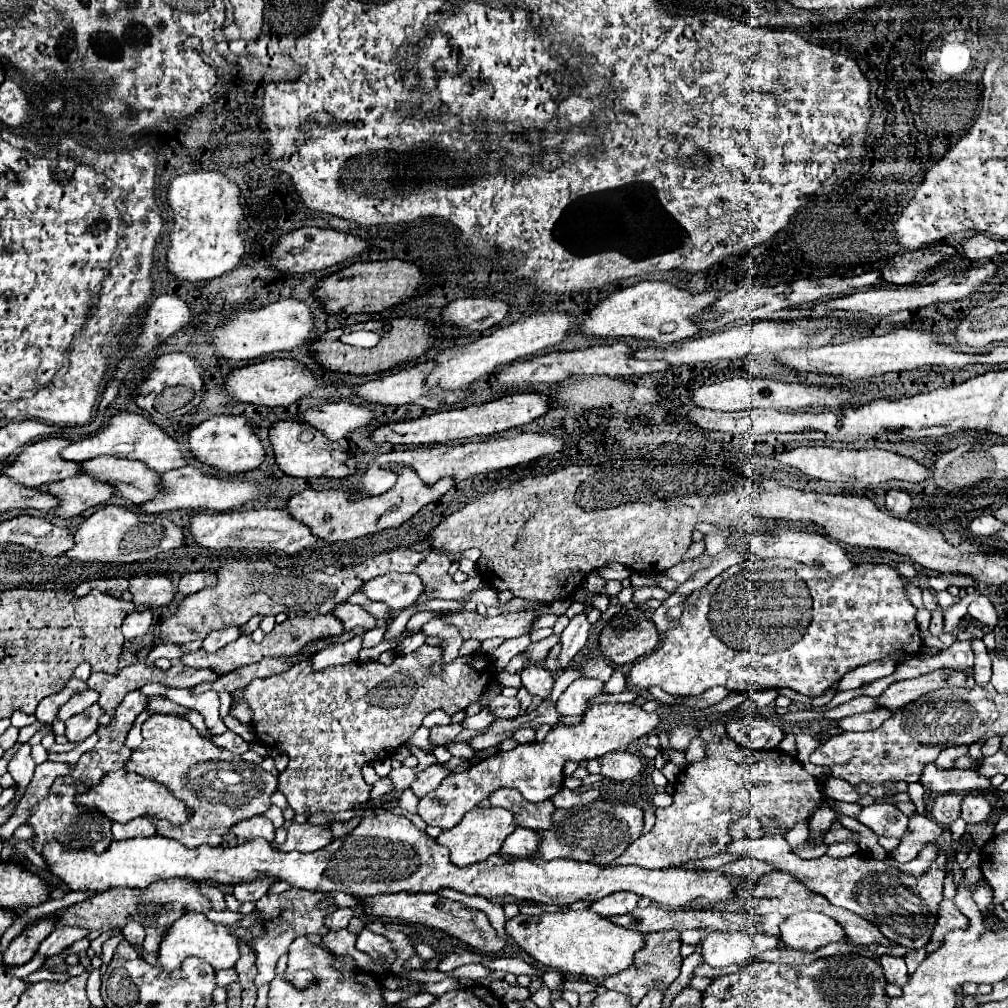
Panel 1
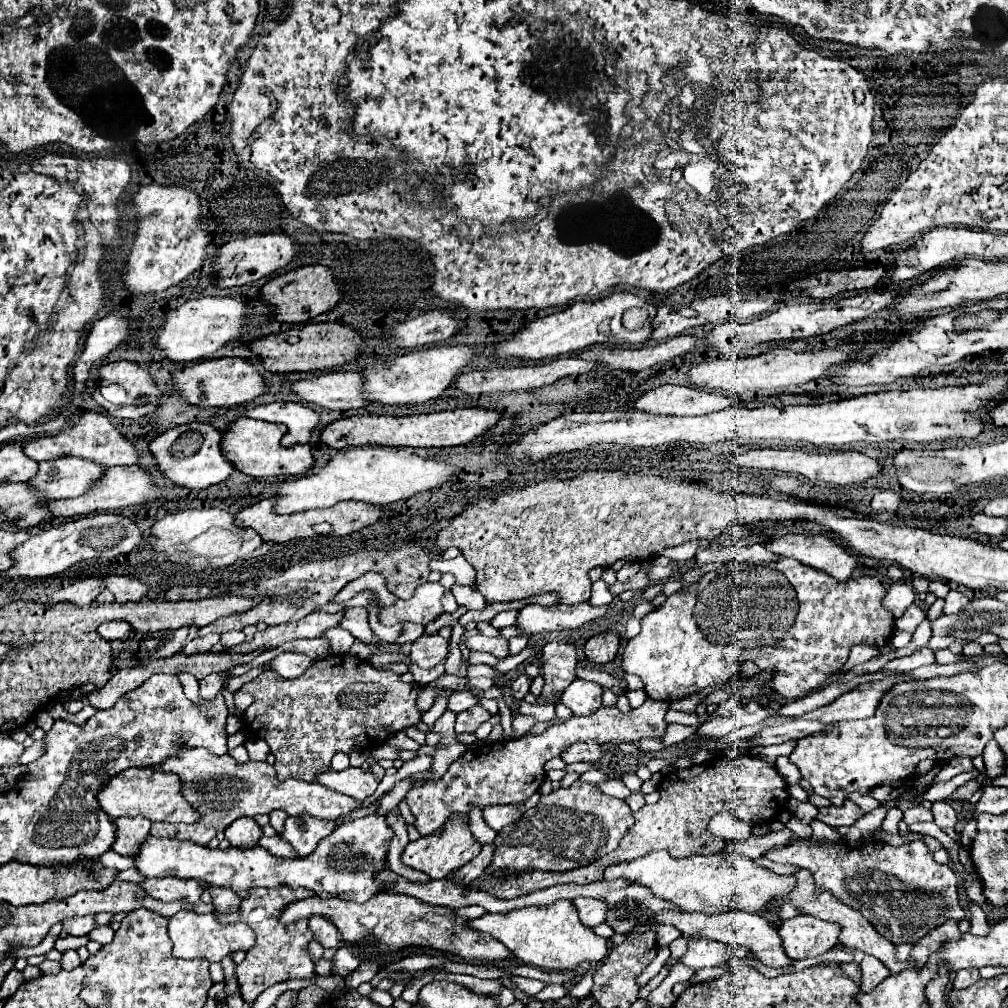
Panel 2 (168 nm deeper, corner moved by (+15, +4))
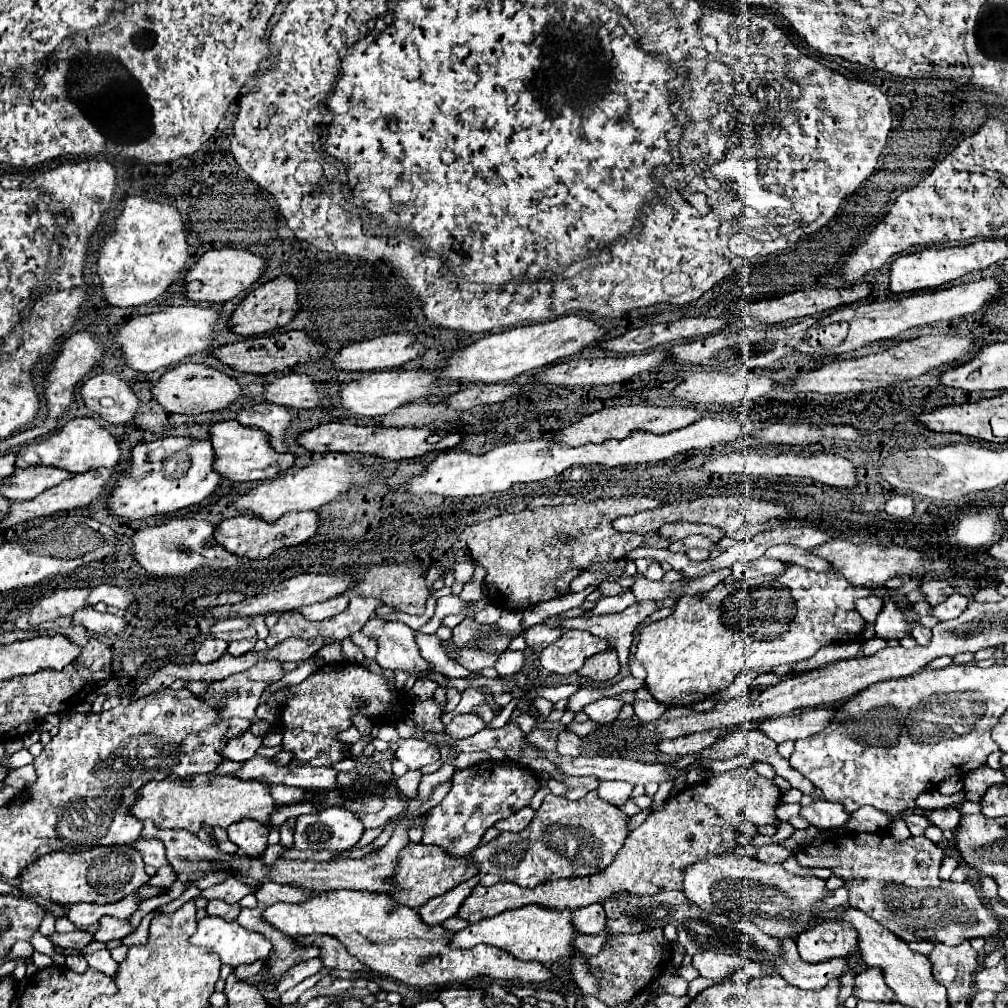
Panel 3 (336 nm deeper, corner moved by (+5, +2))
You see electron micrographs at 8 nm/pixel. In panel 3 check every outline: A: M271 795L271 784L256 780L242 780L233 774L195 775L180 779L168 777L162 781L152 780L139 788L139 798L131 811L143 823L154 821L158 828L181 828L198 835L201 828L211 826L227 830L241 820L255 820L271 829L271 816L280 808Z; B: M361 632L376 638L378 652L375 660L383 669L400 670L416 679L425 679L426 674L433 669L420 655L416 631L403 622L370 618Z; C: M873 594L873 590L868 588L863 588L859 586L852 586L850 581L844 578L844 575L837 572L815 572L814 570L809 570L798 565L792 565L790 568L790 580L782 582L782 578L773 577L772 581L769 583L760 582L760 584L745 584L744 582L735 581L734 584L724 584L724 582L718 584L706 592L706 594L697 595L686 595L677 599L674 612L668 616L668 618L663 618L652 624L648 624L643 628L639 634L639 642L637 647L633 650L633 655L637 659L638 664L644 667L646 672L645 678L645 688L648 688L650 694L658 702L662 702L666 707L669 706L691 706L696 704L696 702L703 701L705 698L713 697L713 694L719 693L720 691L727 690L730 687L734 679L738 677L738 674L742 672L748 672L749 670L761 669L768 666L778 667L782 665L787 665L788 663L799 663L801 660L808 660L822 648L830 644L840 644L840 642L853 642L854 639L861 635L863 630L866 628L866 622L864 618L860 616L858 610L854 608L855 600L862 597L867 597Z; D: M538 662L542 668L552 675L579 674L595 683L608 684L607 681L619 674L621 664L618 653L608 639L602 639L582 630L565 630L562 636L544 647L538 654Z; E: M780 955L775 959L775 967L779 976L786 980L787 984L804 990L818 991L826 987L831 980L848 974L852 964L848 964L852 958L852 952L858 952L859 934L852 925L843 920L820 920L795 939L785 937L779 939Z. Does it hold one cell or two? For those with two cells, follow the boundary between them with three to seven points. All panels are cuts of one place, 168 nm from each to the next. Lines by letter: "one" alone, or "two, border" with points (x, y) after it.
A: one
B: one
C: one
D: two, border (612, 648), (591, 655), (577, 670), (577, 673)
E: two, border (795, 939), (794, 942), (798, 954), (806, 962), (817, 963), (833, 958), (849, 958)

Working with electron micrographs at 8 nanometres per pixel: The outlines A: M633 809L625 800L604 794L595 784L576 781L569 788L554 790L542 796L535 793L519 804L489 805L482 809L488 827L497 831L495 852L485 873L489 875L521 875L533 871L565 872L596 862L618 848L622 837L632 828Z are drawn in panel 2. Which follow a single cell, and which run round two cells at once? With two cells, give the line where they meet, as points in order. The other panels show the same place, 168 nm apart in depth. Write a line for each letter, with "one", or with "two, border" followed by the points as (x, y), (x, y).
A: two, border (540, 794), (539, 799), (533, 806), (518, 819), (507, 823), (497, 832)

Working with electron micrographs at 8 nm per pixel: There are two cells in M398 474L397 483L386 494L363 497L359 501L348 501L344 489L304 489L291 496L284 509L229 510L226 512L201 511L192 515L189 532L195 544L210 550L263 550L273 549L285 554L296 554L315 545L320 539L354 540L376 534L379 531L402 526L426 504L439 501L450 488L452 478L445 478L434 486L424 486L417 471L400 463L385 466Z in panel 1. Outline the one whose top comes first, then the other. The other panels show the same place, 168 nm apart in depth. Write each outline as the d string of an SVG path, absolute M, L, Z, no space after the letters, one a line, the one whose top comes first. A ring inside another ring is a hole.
M389 463L385 467L398 474L397 483L386 494L363 497L359 501L348 501L344 489L317 491L306 488L291 496L284 509L292 519L307 526L316 538L329 540L329 542L349 541L402 526L419 510L422 510L423 506L439 501L443 494L455 486L452 478L442 479L434 486L424 486L417 471L410 466Z
M285 509L229 510L226 512L201 511L192 515L189 532L195 544L210 550L263 550L273 549L285 554L296 554L320 540L301 522L295 521Z

